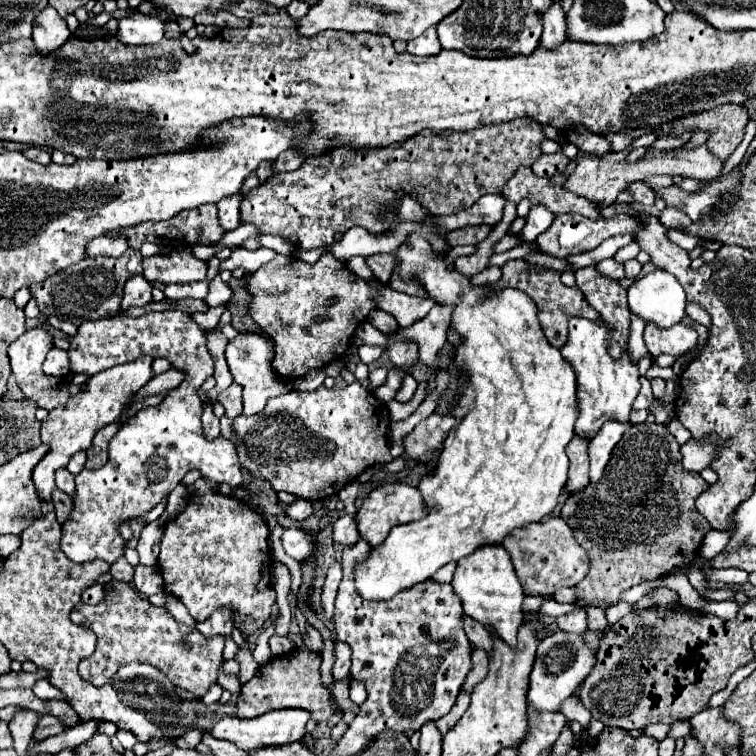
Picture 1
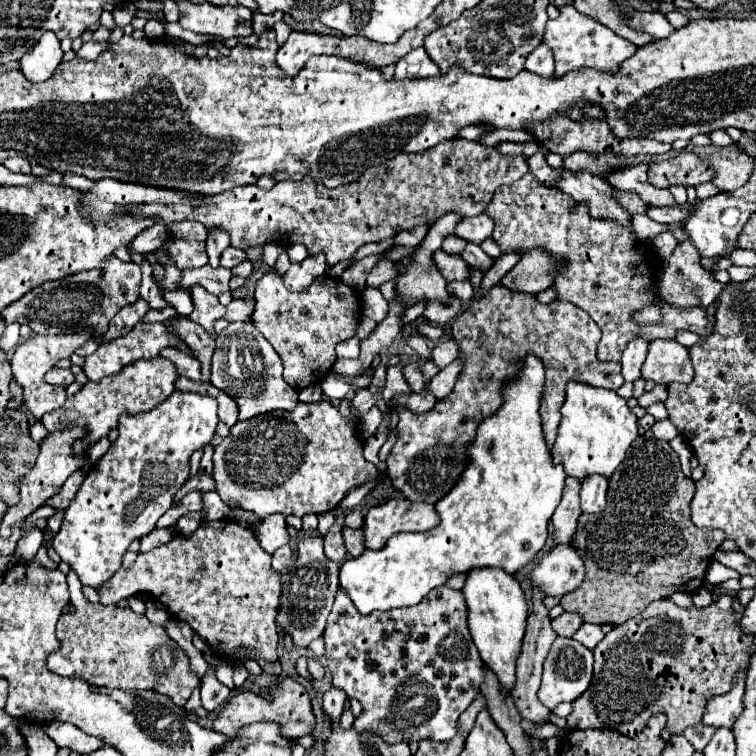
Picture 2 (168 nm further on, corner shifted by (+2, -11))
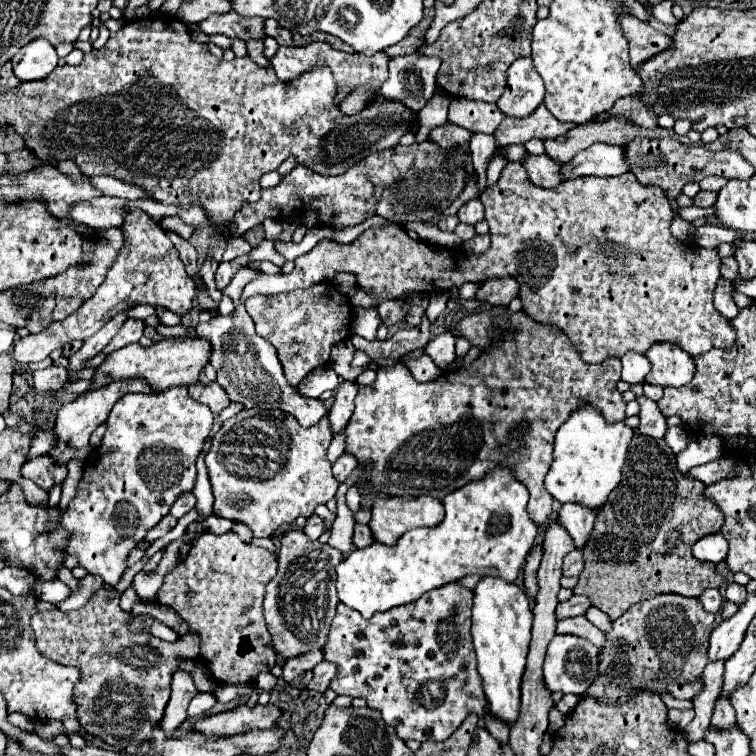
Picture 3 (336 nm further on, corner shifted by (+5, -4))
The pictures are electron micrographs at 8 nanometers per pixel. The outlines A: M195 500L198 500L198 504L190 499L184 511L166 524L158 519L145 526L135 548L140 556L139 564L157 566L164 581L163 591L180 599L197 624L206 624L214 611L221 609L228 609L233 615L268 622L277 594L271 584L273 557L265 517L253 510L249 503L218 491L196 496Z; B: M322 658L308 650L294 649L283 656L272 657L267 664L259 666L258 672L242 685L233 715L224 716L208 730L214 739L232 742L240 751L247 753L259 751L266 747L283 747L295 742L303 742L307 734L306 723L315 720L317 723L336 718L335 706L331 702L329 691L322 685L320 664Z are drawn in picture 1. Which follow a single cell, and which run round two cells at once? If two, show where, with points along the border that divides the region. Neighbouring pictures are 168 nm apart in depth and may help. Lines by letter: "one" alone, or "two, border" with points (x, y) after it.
A: two, border (165, 524), (156, 556), (157, 565)
B: two, border (233, 715), (240, 718), (249, 718), (276, 709), (301, 708), (311, 718)

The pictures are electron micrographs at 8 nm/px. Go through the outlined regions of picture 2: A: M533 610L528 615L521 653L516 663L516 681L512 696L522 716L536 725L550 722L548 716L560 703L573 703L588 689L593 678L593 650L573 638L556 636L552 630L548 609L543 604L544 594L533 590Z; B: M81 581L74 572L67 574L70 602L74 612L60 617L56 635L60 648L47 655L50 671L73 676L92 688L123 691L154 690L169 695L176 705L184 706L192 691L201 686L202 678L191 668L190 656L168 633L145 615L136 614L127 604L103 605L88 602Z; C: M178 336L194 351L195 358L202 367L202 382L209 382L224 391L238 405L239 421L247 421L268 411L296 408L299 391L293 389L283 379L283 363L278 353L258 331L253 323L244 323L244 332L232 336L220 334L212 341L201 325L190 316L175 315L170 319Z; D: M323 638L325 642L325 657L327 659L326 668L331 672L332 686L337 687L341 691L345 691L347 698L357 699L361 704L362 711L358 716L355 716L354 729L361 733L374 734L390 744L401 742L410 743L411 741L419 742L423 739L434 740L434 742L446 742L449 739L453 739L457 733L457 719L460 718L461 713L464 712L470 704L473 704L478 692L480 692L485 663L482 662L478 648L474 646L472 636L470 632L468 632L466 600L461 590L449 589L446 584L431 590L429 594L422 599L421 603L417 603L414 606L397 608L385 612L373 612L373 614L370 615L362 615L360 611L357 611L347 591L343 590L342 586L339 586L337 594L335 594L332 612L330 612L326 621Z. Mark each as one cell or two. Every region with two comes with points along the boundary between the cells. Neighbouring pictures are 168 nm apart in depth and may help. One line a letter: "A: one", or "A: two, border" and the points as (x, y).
A: two, border (556, 636), (542, 663), (540, 684), (536, 694), (550, 710)
B: one
C: two, border (214, 341), (210, 360), (209, 381)
D: one

